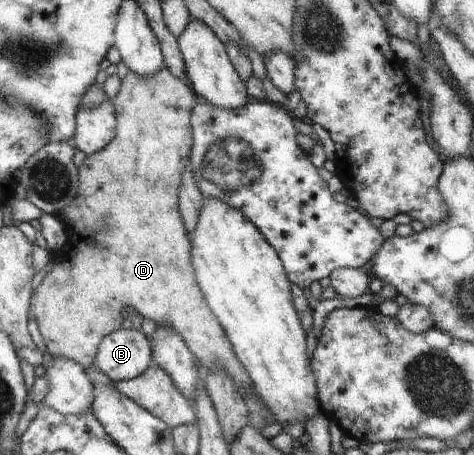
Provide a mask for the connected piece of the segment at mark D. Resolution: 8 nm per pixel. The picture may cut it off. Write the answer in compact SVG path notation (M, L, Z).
M165 67L159 69L154 76L149 77L141 77L135 72L129 70L125 77L120 80L120 89L112 101L117 118L116 136L105 149L87 156L87 159L84 159L83 163L78 166L79 181L77 197L73 198L72 202L67 207L63 207L61 211L55 213L55 215L59 217L59 221L63 223L68 240L61 251L49 252L49 256L50 254L53 254L53 257L55 257L56 263L53 270L48 272L38 288L32 293L30 308L34 333L43 349L50 353L53 358L64 357L72 359L87 370L91 365L96 363L96 353L102 339L106 335L117 331L125 325L121 318L121 310L123 307L135 307L142 317L151 319L151 321L155 321L157 324L169 324L174 331L182 337L182 340L189 348L189 351L194 355L195 359L200 361L200 364L203 364L206 367L207 371L209 368L223 368L224 370L227 370L231 374L232 380L235 380L236 384L240 387L239 391L241 392L241 395L246 399L250 411L249 424L256 427L261 432L260 426L263 419L266 419L268 422L273 422L273 419L271 418L271 414L266 408L266 405L260 400L258 394L254 393L253 389L252 394L257 396L255 400L248 399L245 395L243 385L248 384L252 386L250 377L246 372L246 369L241 365L241 362L237 359L237 356L234 354L223 326L220 325L217 316L212 312L207 300L204 299L203 292L196 280L195 270L192 264L190 237L186 231L186 227L184 226L180 214L180 185L184 169L188 163L189 153L187 153L186 150L190 150L193 143L193 132L190 126L190 121L191 112L193 111L194 105L197 103L197 95L188 82L173 77Z

